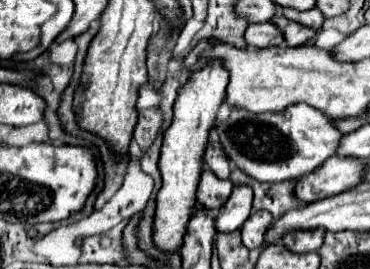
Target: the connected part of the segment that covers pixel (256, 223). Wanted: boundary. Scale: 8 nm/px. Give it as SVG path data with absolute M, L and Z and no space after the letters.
M266 210L254 212L242 226L242 242L246 248L260 248L262 240L264 240L264 232L268 230L268 226L272 224L272 214L268 214Z

